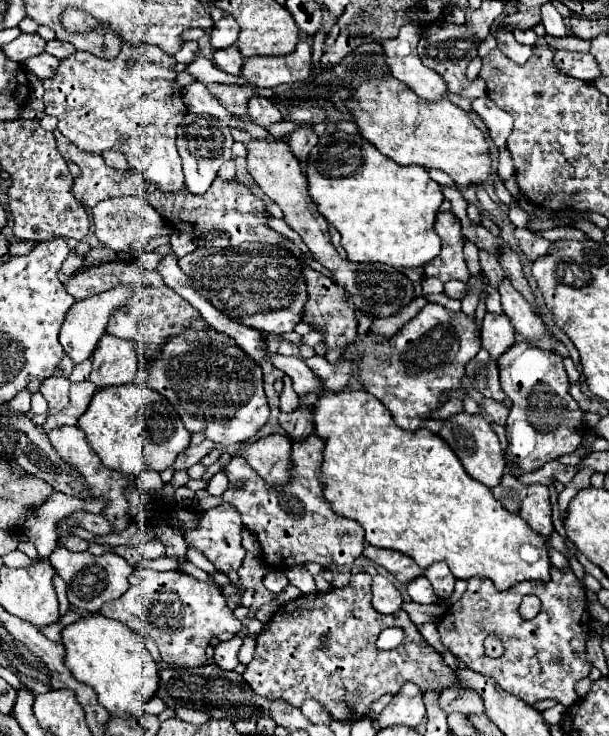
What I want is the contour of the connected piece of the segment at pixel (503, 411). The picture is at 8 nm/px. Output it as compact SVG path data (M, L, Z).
M484 398L480 406L482 406L482 410L484 410L488 416L492 416L492 420L494 420L496 424L500 424L500 426L506 424L508 408L506 408L502 402L496 402L496 400L490 400L490 398Z

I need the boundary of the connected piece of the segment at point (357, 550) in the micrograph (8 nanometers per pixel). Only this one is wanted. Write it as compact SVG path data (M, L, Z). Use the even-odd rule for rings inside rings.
M318 434L306 436L306 440L296 440L292 442L292 460L290 460L290 480L284 486L270 486L262 482L262 478L242 460L240 456L234 456L228 466L224 468L228 476L228 488L222 494L222 500L236 506L238 512L242 514L242 524L246 530L250 530L256 540L260 542L262 548L262 558L264 564L272 570L288 570L292 566L304 566L308 562L316 562L324 568L330 564L336 566L350 566L364 550L364 532L362 526L354 520L346 520L344 516L338 516L332 508L330 502L324 498L324 484L320 482L320 464L322 464L322 452L324 452L324 440Z

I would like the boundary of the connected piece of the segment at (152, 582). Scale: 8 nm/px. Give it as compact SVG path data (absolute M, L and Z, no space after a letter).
M136 568L130 576L130 588L118 598L100 608L100 612L106 618L120 620L126 626L132 626L134 630L144 630L152 640L158 644L158 650L162 654L162 660L168 662L174 668L198 668L206 664L206 648L212 638L220 636L222 632L238 634L242 624L240 620L234 618L232 610L228 608L224 596L218 592L214 584L206 584L196 580L190 574L184 574L180 570L170 570L170 572L158 572L150 568Z

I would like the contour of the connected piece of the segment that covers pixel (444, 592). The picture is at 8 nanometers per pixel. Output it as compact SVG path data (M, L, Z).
M444 562L432 564L430 568L424 570L424 574L428 576L428 580L430 580L430 584L434 586L434 592L436 592L436 596L438 596L440 600L444 600L444 598L448 598L448 596L452 594L456 578L454 578L454 574L450 572L450 568L448 568Z

